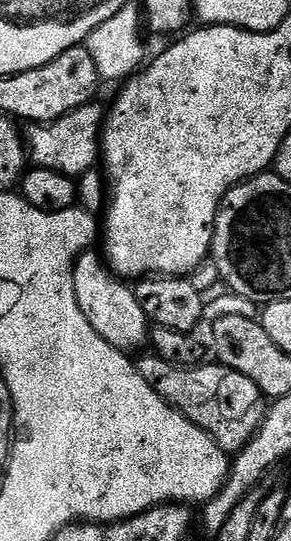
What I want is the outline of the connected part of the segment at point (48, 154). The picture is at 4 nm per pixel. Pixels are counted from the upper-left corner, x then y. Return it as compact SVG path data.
M91 102L50 124L27 127L24 143L28 149L29 163L35 168L56 170L65 176L77 178L84 175L99 163L103 123L104 108L101 108L98 102Z

